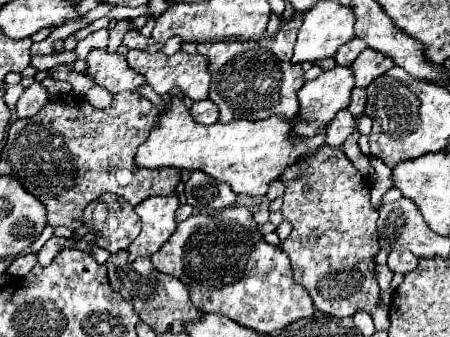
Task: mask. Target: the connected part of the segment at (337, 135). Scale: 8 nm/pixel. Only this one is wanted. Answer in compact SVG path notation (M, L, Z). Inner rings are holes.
M339 110L339 114L335 114L335 118L331 120L331 126L327 126L327 144L339 148L345 142L345 138L353 132L353 128L355 128L355 120L351 112Z

